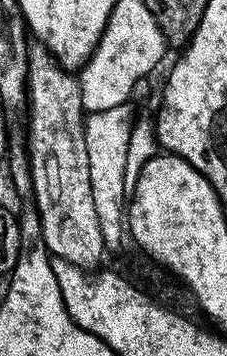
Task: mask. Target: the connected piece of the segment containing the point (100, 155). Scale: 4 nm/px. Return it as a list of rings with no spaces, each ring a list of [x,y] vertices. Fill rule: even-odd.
[[[131,102],[116,105],[111,109],[89,112],[85,116],[84,136],[87,156],[90,160],[90,175],[94,189],[95,208],[101,226],[105,250],[116,253],[116,243],[124,230],[124,214],[127,195],[124,191],[124,173],[130,135],[135,123],[136,111]]]

